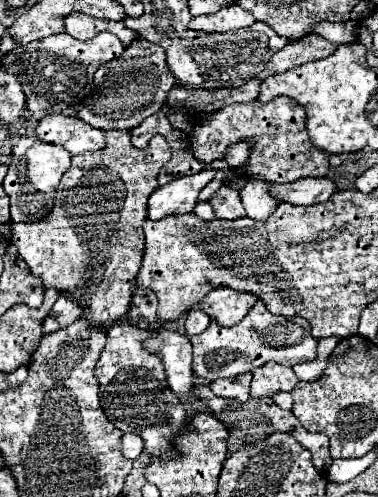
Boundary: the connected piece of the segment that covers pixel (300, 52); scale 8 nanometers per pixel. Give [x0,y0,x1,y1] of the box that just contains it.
[256,32,338,80]

